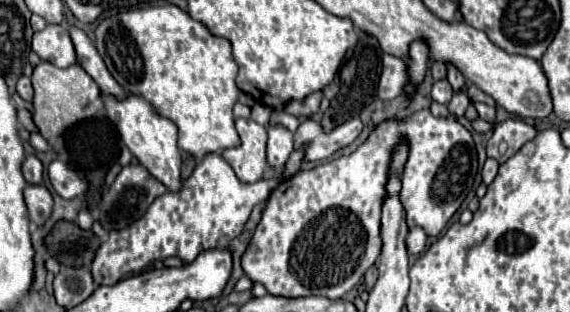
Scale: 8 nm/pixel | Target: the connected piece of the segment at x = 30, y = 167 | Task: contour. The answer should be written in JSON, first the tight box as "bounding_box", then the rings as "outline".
{"bounding_box":[23,157,43,185],"outline":[[[27,157],[25,159],[25,165],[23,165],[23,175],[27,179],[29,185],[41,185],[43,181],[43,165],[37,157]]]}

